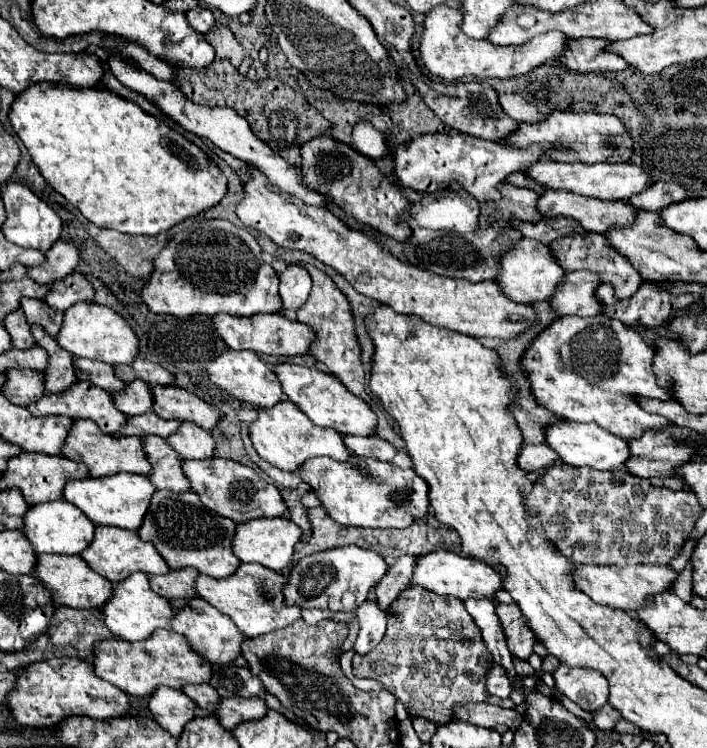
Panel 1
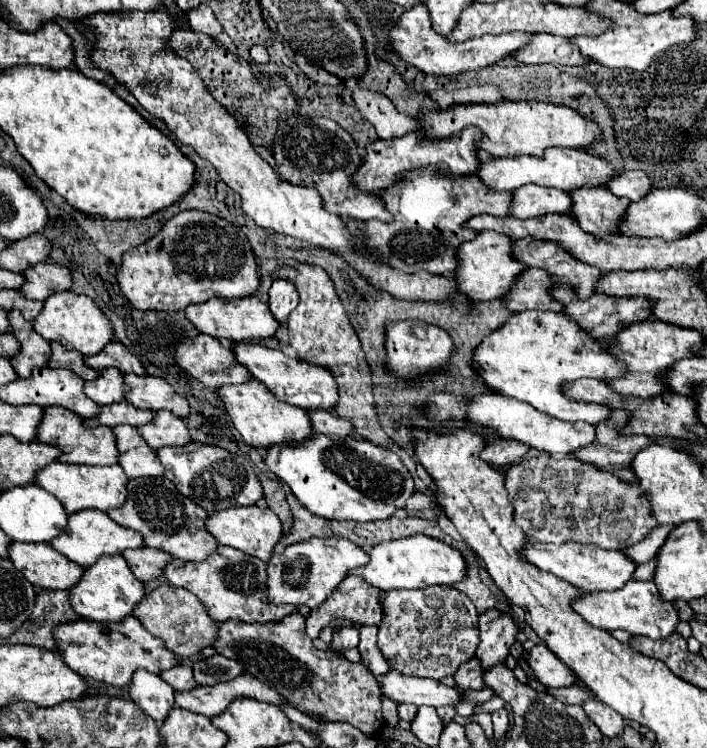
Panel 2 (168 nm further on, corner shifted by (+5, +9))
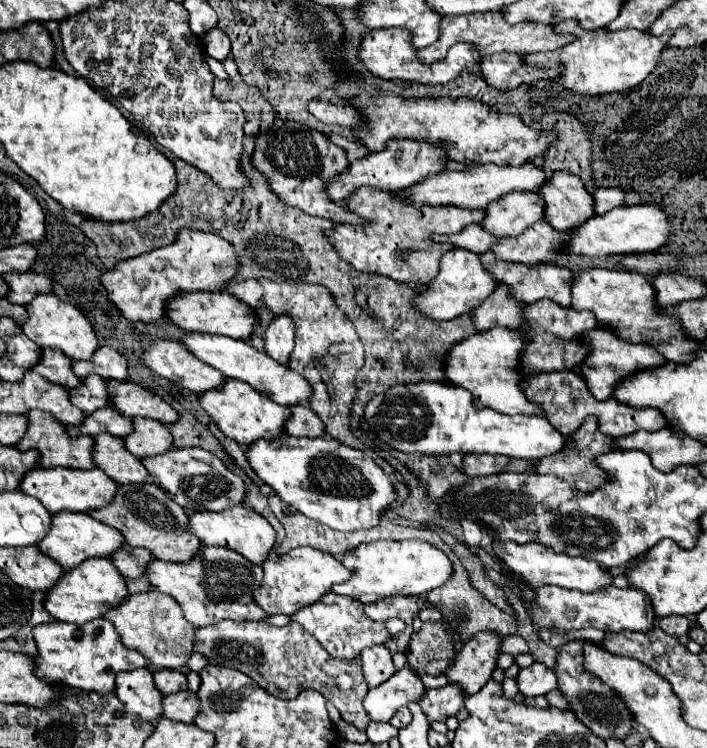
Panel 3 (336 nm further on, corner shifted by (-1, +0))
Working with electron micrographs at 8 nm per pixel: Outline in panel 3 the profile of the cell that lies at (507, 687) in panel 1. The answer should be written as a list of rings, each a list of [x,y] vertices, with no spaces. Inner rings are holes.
[[[449,683],[441,689],[427,689],[419,705],[425,711],[429,723],[445,721],[447,717],[457,715],[457,711],[465,707],[465,693],[457,683]]]

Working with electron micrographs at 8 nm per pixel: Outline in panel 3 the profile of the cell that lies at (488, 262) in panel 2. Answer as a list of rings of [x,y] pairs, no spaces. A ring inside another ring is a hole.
[[[455,249],[443,255],[439,265],[439,275],[429,283],[429,289],[415,297],[415,307],[423,311],[423,315],[431,319],[455,319],[463,313],[471,313],[473,307],[479,307],[491,291],[495,291],[499,283],[495,283],[495,277],[491,277],[491,271],[483,269],[481,255],[467,249]]]

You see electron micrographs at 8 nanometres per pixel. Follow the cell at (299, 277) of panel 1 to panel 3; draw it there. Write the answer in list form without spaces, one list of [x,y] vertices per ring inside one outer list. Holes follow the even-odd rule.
[[[277,315],[265,331],[265,351],[279,363],[287,363],[293,351],[295,321],[289,315]]]

